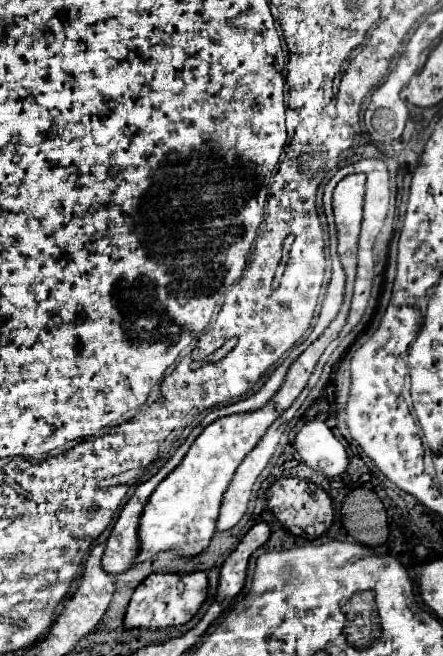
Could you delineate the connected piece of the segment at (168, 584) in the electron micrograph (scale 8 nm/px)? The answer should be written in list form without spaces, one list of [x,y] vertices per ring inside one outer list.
[[[198,571],[198,573],[152,573],[152,577],[146,577],[146,581],[142,581],[142,585],[138,585],[138,589],[134,591],[128,611],[126,611],[126,619],[124,619],[124,627],[146,627],[146,629],[166,629],[170,625],[182,625],[188,623],[196,611],[200,609],[200,605],[204,603],[208,595],[208,577],[206,573]]]

